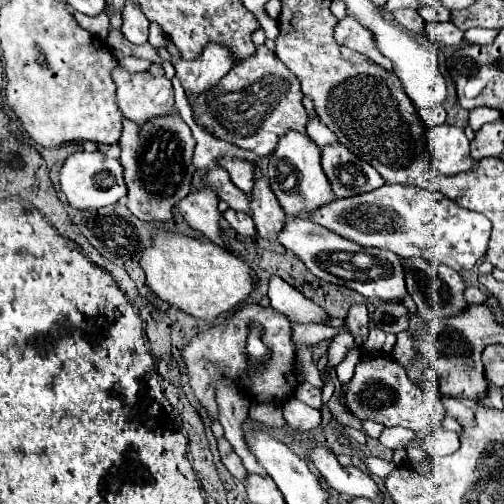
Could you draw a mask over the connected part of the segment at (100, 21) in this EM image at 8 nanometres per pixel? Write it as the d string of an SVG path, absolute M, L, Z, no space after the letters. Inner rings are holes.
M74 12L74 18L76 22L88 30L92 36L98 36L100 40L105 41L110 30L110 22L108 22L108 16L106 14L100 14L100 16L86 16L86 14L80 14L80 12Z

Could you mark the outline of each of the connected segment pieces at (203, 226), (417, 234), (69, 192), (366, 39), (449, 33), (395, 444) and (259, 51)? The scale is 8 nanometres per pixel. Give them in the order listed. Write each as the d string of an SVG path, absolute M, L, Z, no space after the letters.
M192 190L184 200L180 200L178 212L194 230L202 232L208 240L222 246L218 226L218 198L214 196L212 190Z
M384 184L368 194L332 200L308 212L308 218L364 248L390 250L402 258L424 256L434 264L446 264L458 272L482 260L492 230L486 216L458 206L444 194L404 184Z
M74 152L66 158L60 170L60 186L68 198L68 204L76 210L98 210L116 204L128 194L124 184L124 170L118 160L104 156L102 152Z
M346 16L336 24L334 38L336 38L338 44L352 48L352 50L368 56L370 60L374 60L382 68L394 72L394 62L388 60L384 54L380 54L380 50L376 46L376 40L374 40L374 34L368 32L366 26L358 24L358 20L354 16Z
M432 22L426 24L426 36L442 46L460 46L464 42L464 32L452 22Z
M394 426L394 428L384 428L384 432L380 434L380 444L390 448L390 450L400 450L400 448L406 448L412 440L416 438L416 434L408 428L400 428L400 426Z
M258 46L252 58L236 64L212 92L200 96L194 106L194 116L196 122L216 138L258 156L268 156L276 148L280 136L290 128L304 132L308 120L302 106L300 82L266 46Z

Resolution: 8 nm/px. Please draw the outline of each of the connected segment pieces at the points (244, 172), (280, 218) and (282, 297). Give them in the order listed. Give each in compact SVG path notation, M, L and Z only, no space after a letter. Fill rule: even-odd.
M228 158L218 162L224 170L228 170L232 182L246 194L250 194L250 162L238 160L238 158Z
M258 166L254 170L250 216L254 220L258 236L262 236L262 238L276 238L276 232L284 226L284 218L286 218L284 210L280 208L274 192L270 188L269 181L262 176Z
M280 276L270 278L268 298L272 308L286 314L288 320L292 322L322 322L326 318L324 310L318 304L302 296L296 288L286 284Z

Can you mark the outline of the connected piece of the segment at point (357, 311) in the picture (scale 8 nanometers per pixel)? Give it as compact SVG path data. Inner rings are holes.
M352 306L346 316L346 328L354 336L354 342L362 346L368 340L368 308L366 306Z

